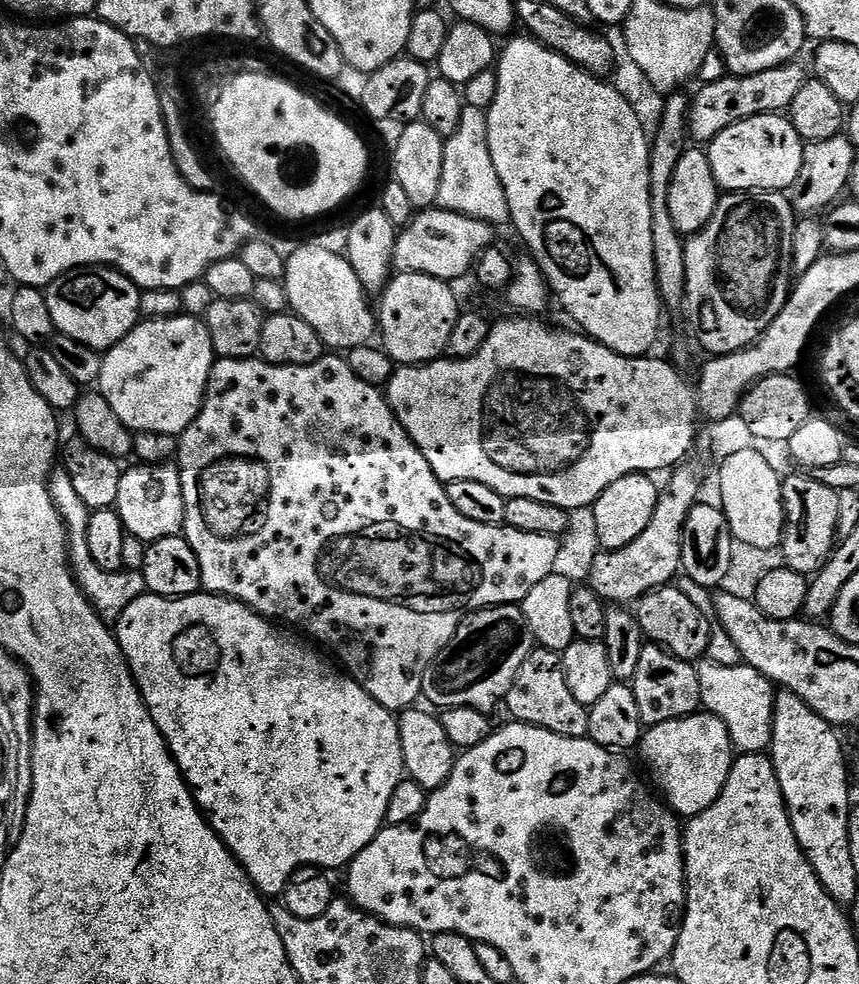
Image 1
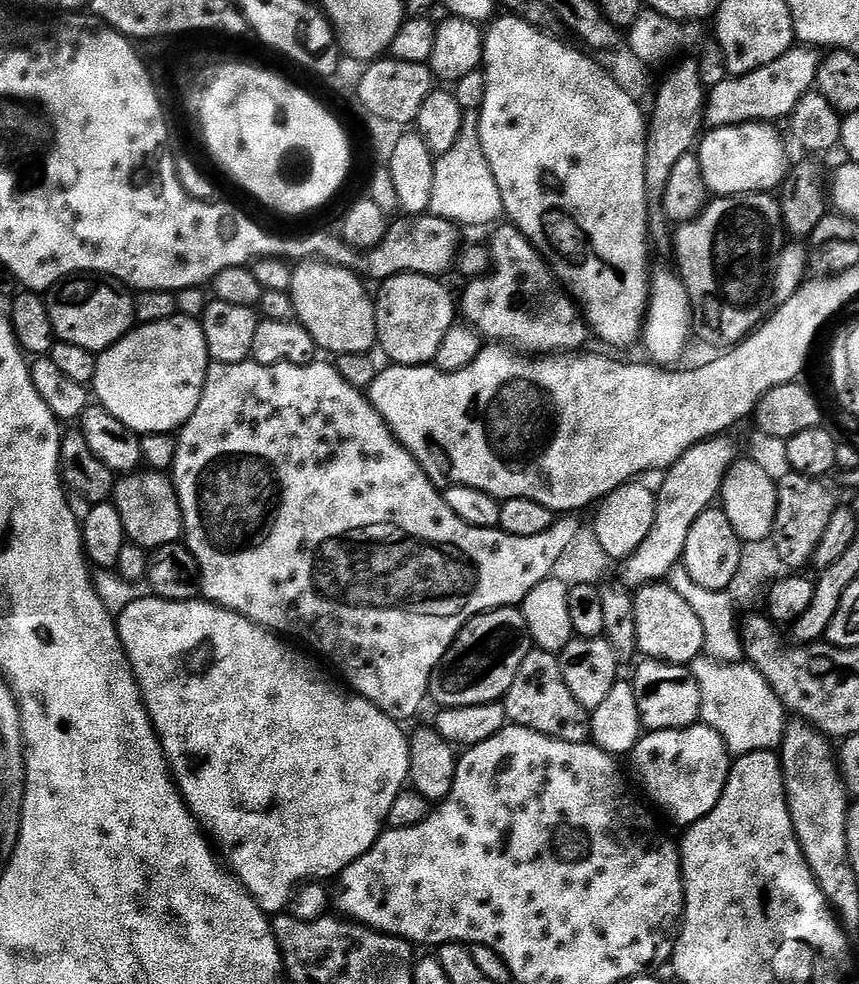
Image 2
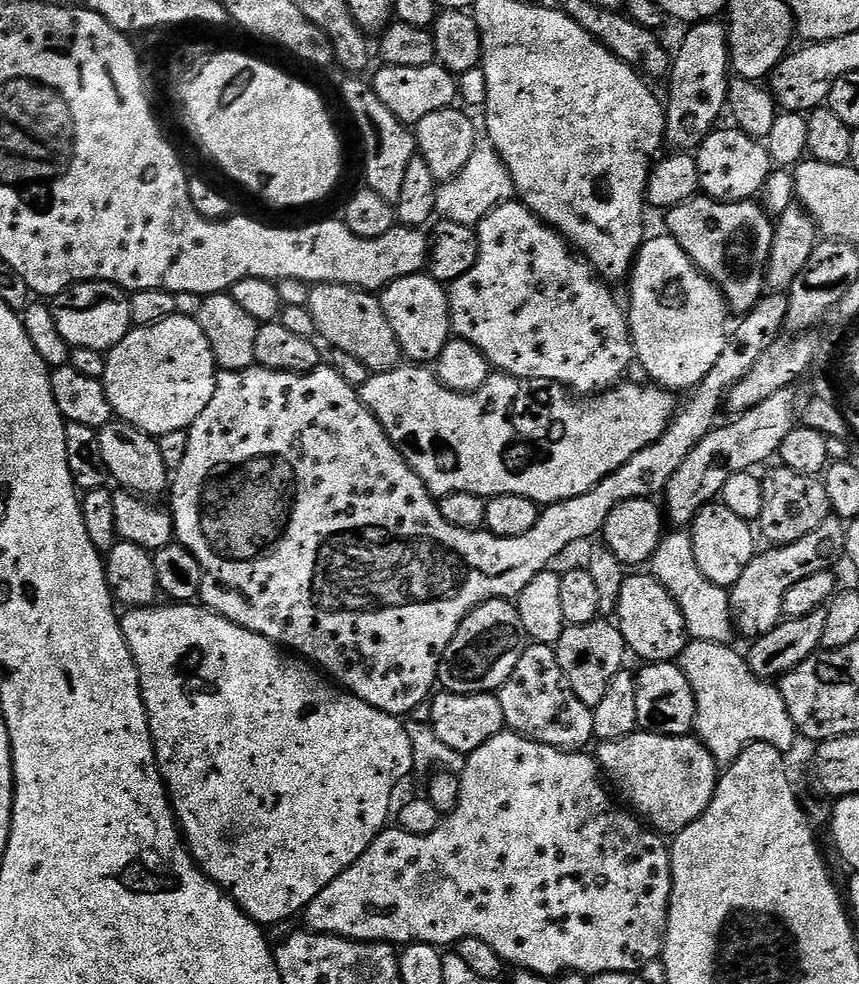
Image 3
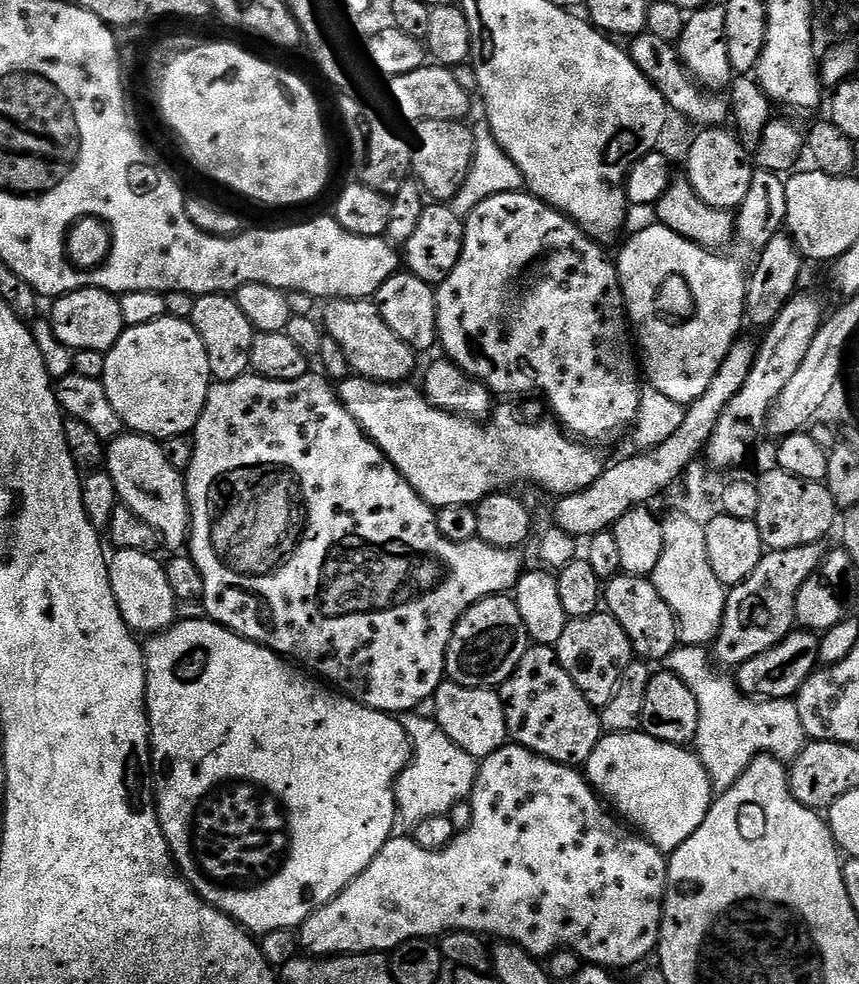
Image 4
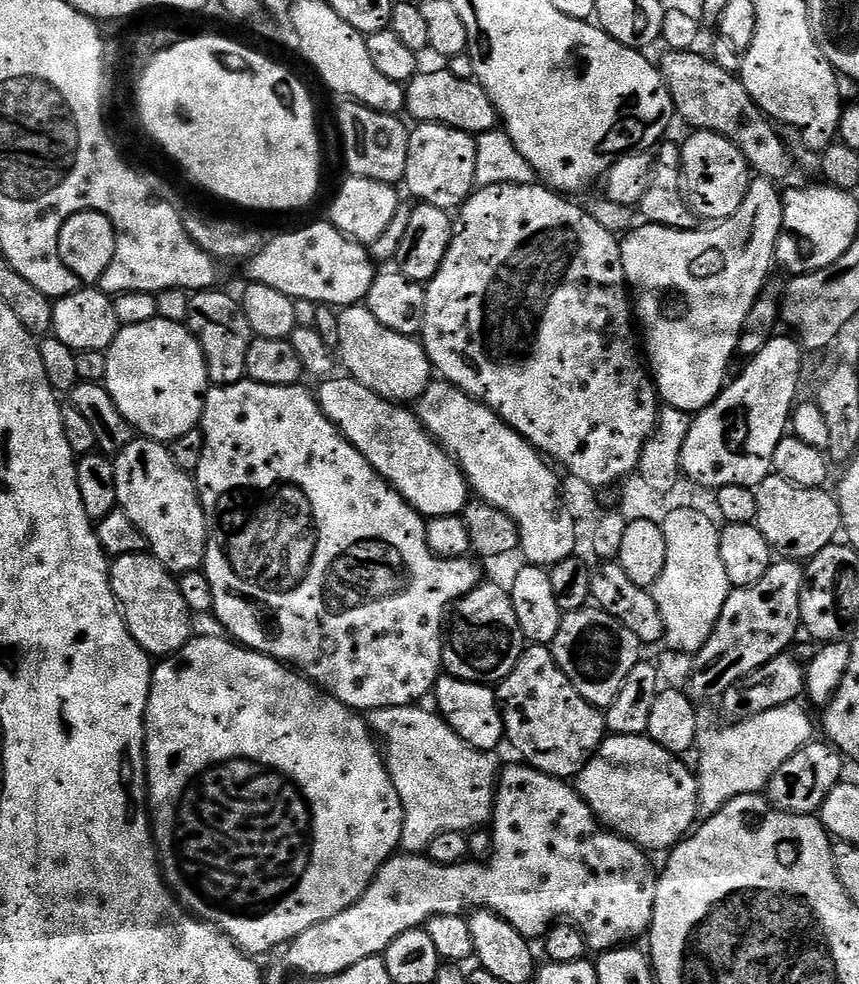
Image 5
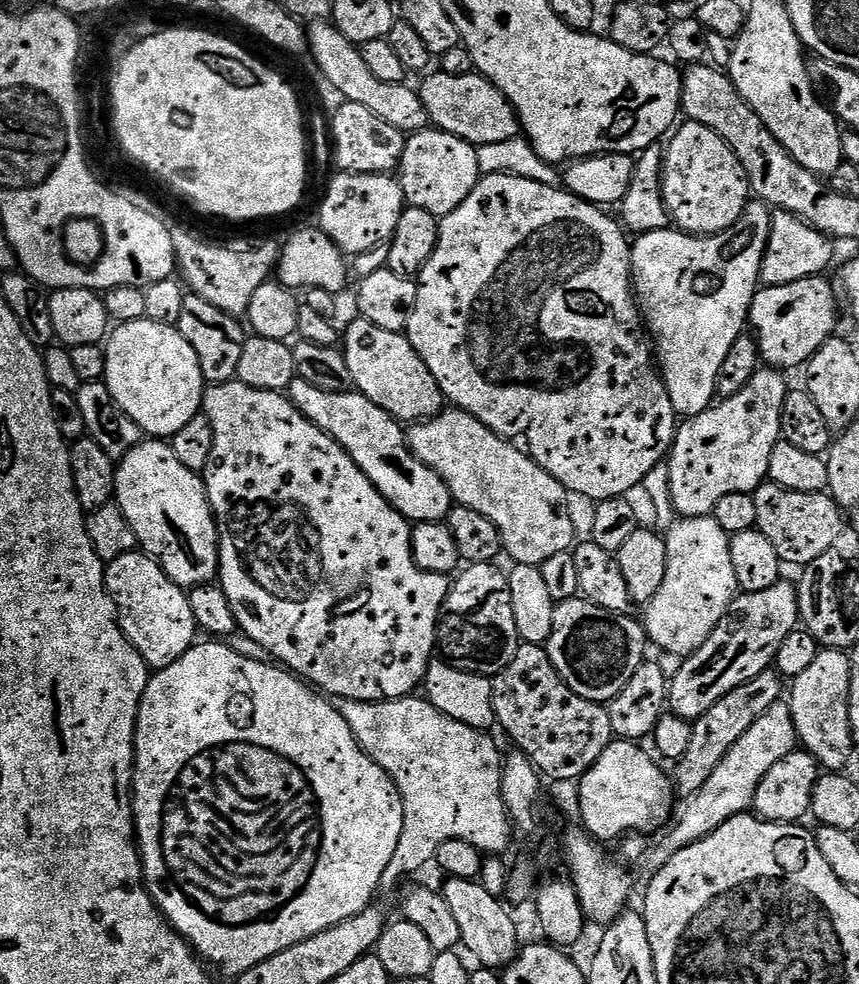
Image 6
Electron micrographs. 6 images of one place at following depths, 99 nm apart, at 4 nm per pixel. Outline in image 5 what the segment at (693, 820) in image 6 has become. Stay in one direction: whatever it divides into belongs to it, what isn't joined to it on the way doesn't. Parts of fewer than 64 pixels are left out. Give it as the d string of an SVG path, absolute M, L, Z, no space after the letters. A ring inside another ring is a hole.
M803 703L778 706L774 710L766 710L762 714L754 714L749 720L729 723L728 728L720 728L717 732L703 733L698 744L700 761L694 764L696 785L698 786L698 812L701 817L713 816L726 802L738 798L742 794L760 794L767 789L768 779L786 762L786 758L794 758L798 750L813 743L812 716L803 708Z

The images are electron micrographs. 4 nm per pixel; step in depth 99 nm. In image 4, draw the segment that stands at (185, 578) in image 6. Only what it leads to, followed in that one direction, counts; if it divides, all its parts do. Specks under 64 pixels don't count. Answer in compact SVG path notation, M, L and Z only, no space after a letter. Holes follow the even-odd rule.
M139 434L117 436L106 448L106 471L110 474L110 478L114 478L119 503L123 507L134 510L134 514L138 514L138 518L142 518L146 526L154 526L165 549L168 547L176 548L172 550L180 550L183 549L180 548L183 544L185 547L189 543L192 519L188 509L188 495L184 489L184 477L178 470L174 470L174 466L170 466L170 462L166 462L166 454L157 441L150 436Z

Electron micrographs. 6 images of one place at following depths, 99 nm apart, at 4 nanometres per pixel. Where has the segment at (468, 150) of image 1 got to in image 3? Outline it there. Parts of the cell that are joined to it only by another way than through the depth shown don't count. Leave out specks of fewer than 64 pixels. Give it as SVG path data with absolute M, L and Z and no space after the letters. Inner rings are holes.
M483 143L478 145L473 152L467 153L468 161L453 180L443 181L437 187L435 210L437 217L450 222L475 226L482 218L486 218L486 214L490 214L492 208L497 208L498 205L513 199L512 179L508 174L504 159L500 157L499 152L492 147L491 143Z

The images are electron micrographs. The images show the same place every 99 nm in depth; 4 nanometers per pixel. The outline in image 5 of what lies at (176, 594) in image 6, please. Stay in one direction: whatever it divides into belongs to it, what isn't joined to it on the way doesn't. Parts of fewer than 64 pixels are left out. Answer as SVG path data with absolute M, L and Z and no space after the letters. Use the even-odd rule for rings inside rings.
M150 554L118 556L111 561L112 589L120 603L130 634L142 646L142 650L153 658L172 656L186 646L194 635L193 613L188 611L180 593L177 577L163 568Z

